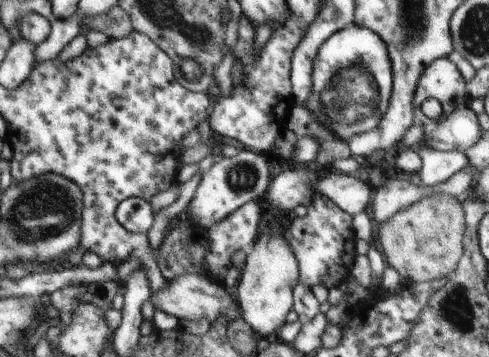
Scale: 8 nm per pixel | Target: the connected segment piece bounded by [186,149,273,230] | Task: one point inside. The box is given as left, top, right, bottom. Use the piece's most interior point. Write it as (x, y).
(230, 183)

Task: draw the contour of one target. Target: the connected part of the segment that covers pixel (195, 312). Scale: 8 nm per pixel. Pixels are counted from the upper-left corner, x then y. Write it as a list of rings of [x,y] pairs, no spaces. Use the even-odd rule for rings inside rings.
[[[182,274],[167,283],[166,288],[151,292],[149,300],[155,310],[162,310],[178,320],[192,321],[204,317],[215,325],[220,323],[220,320],[228,323],[241,316],[237,303],[232,299],[233,296],[228,294],[224,284],[216,283],[206,275]]]

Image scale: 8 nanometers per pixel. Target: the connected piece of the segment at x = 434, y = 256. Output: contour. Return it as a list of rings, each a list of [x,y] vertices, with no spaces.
[[[433,193],[380,223],[378,236],[388,264],[400,273],[405,282],[426,283],[454,274],[463,254],[464,230],[465,215],[460,200],[445,193]]]

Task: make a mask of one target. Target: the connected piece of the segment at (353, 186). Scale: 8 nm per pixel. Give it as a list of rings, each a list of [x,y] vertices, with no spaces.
[[[330,174],[319,178],[315,190],[323,196],[330,198],[350,217],[365,213],[370,204],[370,188],[367,184],[355,178],[355,175]]]

